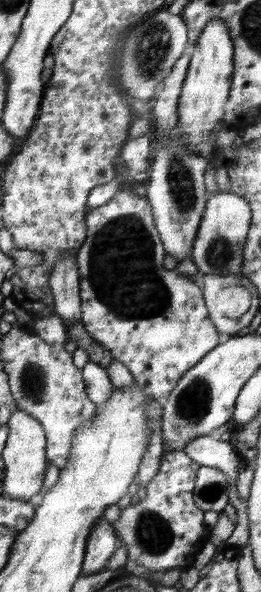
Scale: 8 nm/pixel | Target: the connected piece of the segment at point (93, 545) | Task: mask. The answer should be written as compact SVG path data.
M100 519L87 541L83 576L105 571L105 561L109 561L115 549L117 549L117 537L113 533L113 527L105 519Z

